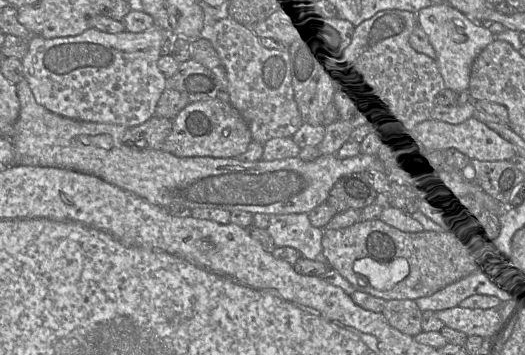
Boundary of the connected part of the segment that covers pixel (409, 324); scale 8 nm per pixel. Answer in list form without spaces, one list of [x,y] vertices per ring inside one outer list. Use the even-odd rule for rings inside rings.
[[[390,300],[382,313],[391,326],[404,334],[414,337],[423,331],[423,312],[415,300]]]

